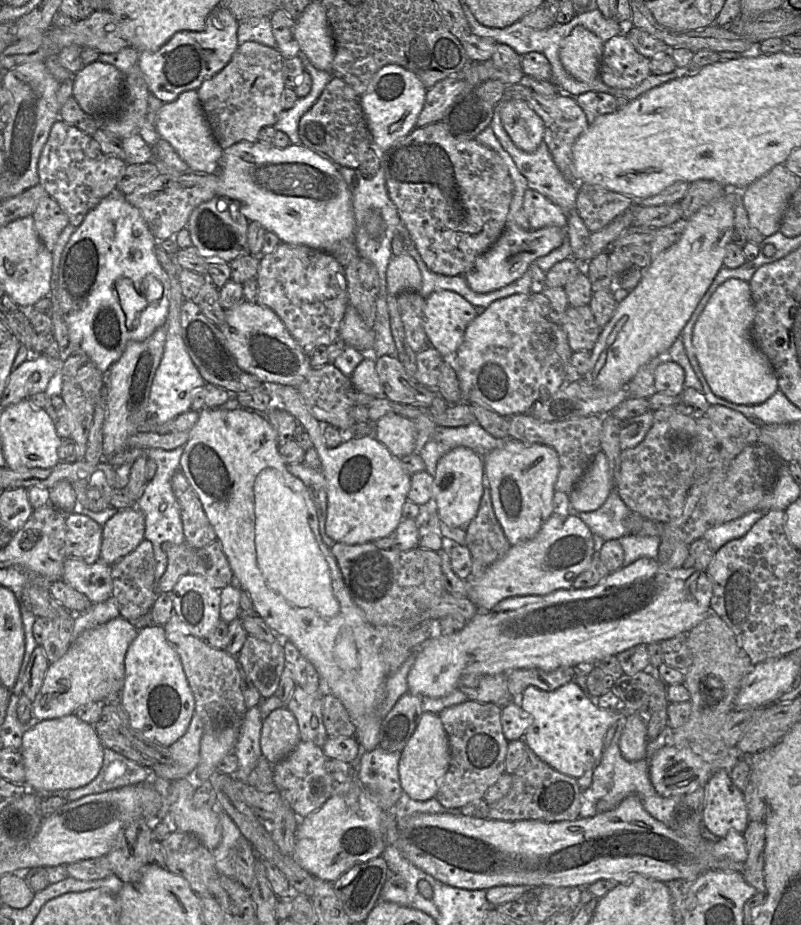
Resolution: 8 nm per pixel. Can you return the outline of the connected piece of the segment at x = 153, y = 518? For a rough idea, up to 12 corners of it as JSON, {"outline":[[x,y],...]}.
{"outline":[[184,447],[125,449],[114,468],[142,454],[156,463],[136,507],[152,543],[155,588],[167,567],[163,543],[186,542],[171,480]]}

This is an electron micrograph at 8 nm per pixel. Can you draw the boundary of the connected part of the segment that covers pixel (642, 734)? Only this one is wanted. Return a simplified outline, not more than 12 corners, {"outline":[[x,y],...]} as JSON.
{"outline":[[643,713],[624,719],[619,749],[627,761],[648,759]]}

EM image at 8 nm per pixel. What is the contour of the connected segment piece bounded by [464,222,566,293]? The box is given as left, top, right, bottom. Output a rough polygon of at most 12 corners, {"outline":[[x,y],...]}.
{"outline":[[508,223],[464,274],[477,293],[519,279],[566,229]]}

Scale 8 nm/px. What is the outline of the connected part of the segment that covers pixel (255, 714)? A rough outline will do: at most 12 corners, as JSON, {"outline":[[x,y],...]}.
{"outline":[[258,704],[239,722],[234,748],[238,767],[229,774],[245,783],[256,768],[262,721]]}

